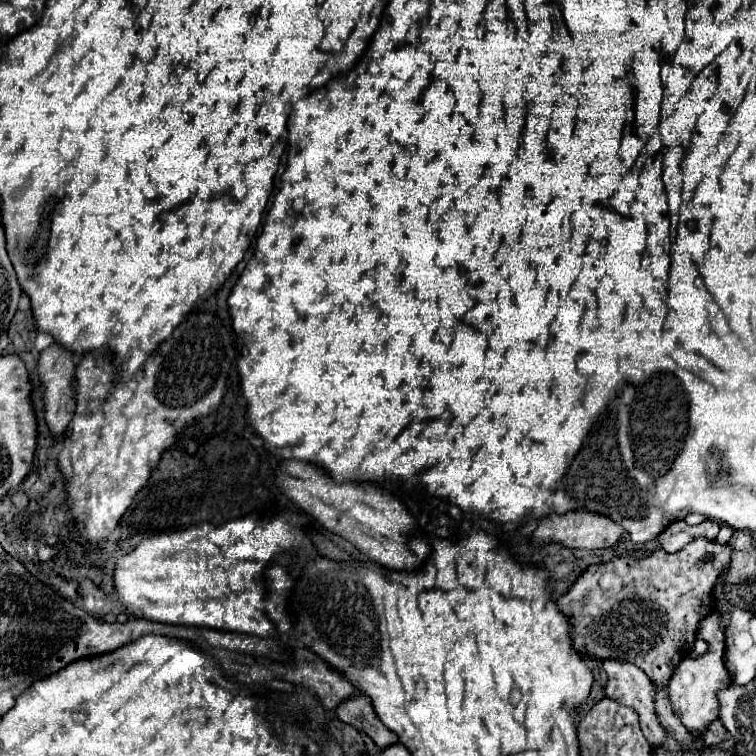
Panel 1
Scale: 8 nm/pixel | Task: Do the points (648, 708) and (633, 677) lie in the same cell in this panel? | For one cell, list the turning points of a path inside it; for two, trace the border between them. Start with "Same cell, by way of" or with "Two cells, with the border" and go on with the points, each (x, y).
Same cell, by way of (646, 691)

